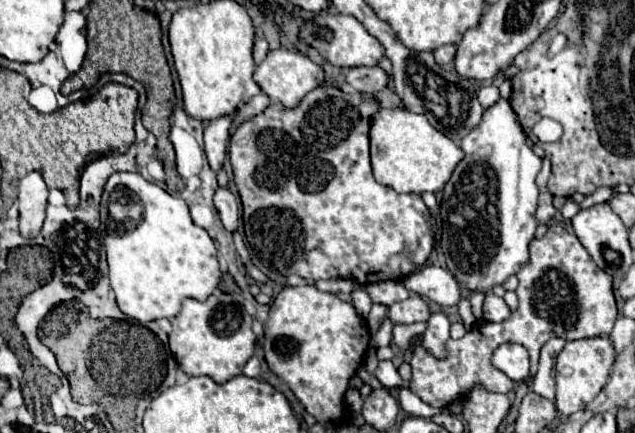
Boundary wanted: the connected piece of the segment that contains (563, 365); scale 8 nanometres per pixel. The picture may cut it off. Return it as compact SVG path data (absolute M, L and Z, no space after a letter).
M592 337L568 341L556 359L556 409L562 415L572 415L582 411L606 385L610 369L614 365L616 351L608 337Z

